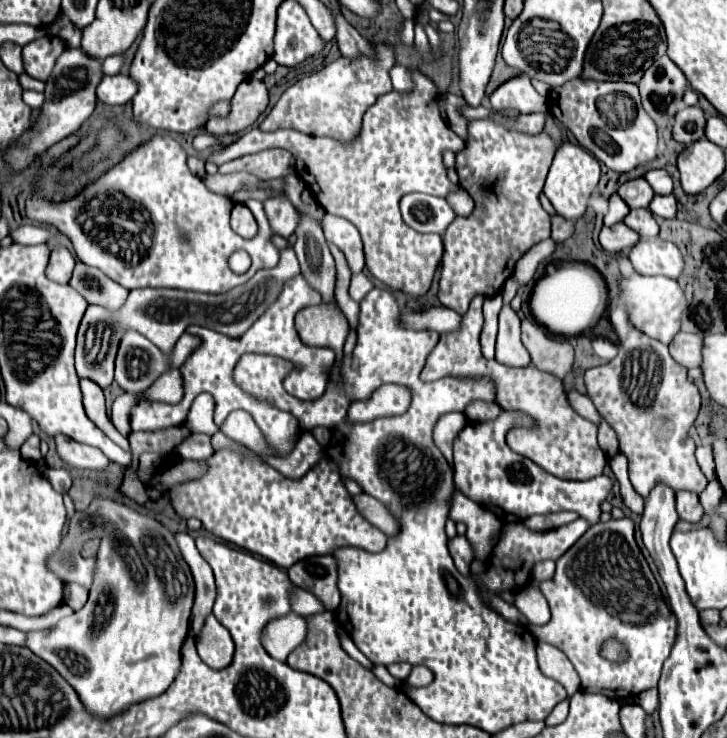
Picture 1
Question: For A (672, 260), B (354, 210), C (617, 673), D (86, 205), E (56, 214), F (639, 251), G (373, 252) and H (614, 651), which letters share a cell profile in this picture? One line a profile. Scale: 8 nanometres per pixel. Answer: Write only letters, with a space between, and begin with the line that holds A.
A F
B G
C
D E
H

